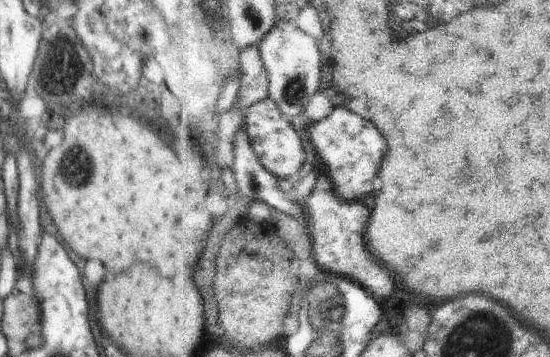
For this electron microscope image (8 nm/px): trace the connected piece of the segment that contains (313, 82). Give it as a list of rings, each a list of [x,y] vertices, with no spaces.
[[[279,20],[260,43],[261,54],[269,71],[269,98],[277,101],[286,117],[295,119],[310,105],[322,83],[322,51],[320,40],[306,34],[296,20]]]

